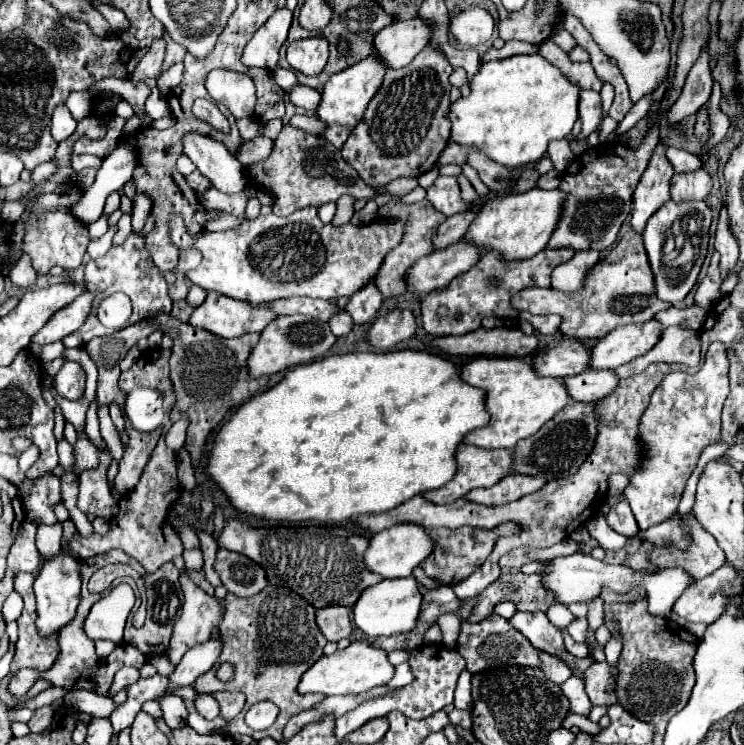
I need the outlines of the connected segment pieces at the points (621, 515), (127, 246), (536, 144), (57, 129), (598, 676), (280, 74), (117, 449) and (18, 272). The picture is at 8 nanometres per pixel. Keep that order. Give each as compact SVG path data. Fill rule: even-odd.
M624 498L608 512L606 520L608 520L610 528L614 528L618 534L624 534L626 538L634 538L638 534L638 530L640 530L636 520L634 520L634 514L630 510L630 504Z
M130 234L124 244L120 246L112 246L102 258L98 260L88 260L86 264L86 288L88 290L102 290L106 294L114 294L114 292L124 292L130 300L132 300L132 316L128 320L128 324L136 324L144 318L150 318L158 312L170 312L172 308L172 300L168 296L168 284L162 276L160 270L150 270L144 272L140 270L138 262L152 262L152 258L148 256L148 250L144 248L144 240L140 240L138 234Z
M540 54L532 56L510 56L504 60L486 62L480 66L478 74L470 80L470 96L460 98L456 104L450 106L450 120L452 120L452 132L450 138L458 142L460 146L476 146L480 152L484 152L494 162L516 168L538 162L550 140L566 138L578 120L578 100L580 100L580 86L570 82L560 68L550 64Z
M58 106L52 114L52 138L56 142L62 142L68 136L72 136L74 130L76 130L76 120L70 116L66 106Z
M592 664L584 676L586 676L586 694L590 698L590 702L596 706L608 706L608 704L616 704L616 696L614 692L606 692L608 690L608 678L610 678L610 666L604 664Z
M275 68L272 74L276 84L285 92L288 92L294 85L298 84L297 77L292 69Z
M100 406L97 411L100 433L107 446L110 449L111 455L115 460L121 460L123 454L122 443L119 434L109 414L108 406Z
M22 254L20 262L10 270L8 276L10 276L10 280L12 280L16 286L22 286L22 288L32 286L34 280L36 280L36 270L34 270L34 266L32 266L30 256L28 256L28 254Z

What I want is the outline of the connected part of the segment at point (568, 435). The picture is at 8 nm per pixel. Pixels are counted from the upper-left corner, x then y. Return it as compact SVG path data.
M570 402L564 412L558 412L550 422L546 422L540 432L530 438L524 438L514 448L514 472L528 476L542 476L546 480L574 476L580 464L588 458L588 452L594 448L596 432L600 426L600 416L596 416L594 404Z

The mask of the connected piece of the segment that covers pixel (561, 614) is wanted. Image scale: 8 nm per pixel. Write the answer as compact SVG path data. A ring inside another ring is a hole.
M557 604L551 606L547 611L548 619L556 626L567 628L567 626L575 619L574 615L568 610L567 606Z

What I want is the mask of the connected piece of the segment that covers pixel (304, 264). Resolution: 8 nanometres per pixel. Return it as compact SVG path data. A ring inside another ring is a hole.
M300 208L286 218L278 218L274 214L258 216L256 220L244 220L234 230L202 232L200 236L186 234L182 218L172 216L170 236L178 248L196 248L202 252L202 264L186 272L186 278L192 284L198 284L200 288L208 292L218 292L236 300L252 300L254 304L260 304L260 302L272 302L272 300L290 298L290 296L310 296L310 298L332 300L332 298L356 294L372 278L376 278L376 272L380 270L380 264L384 262L384 256L392 248L396 248L396 244L400 244L404 236L404 224L408 222L400 218L378 218L362 226L354 226L352 222L334 226L334 224L324 224L318 218L316 208Z

